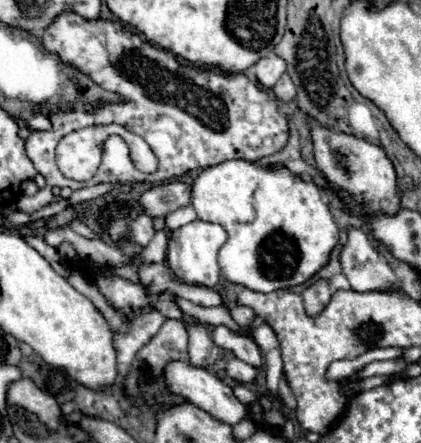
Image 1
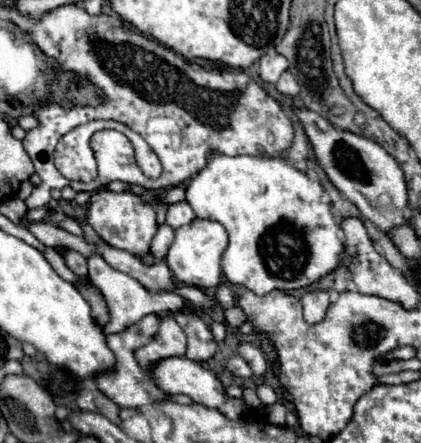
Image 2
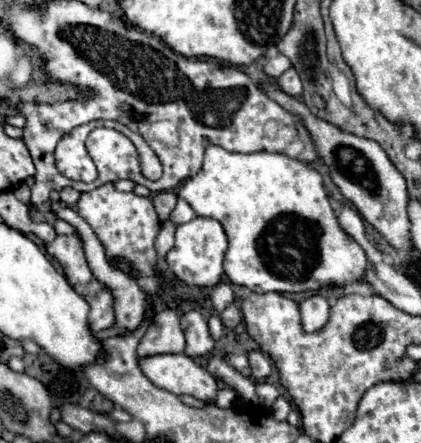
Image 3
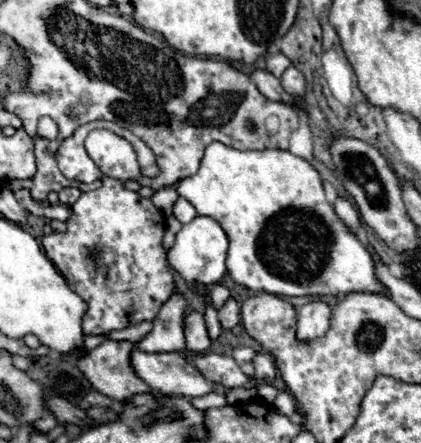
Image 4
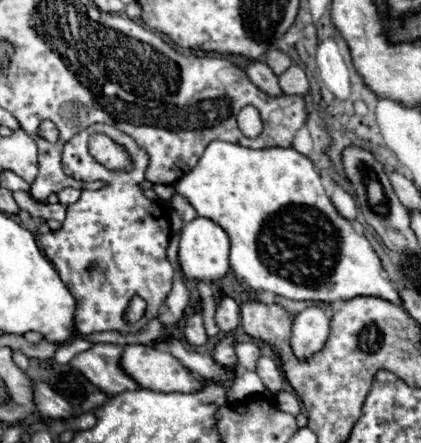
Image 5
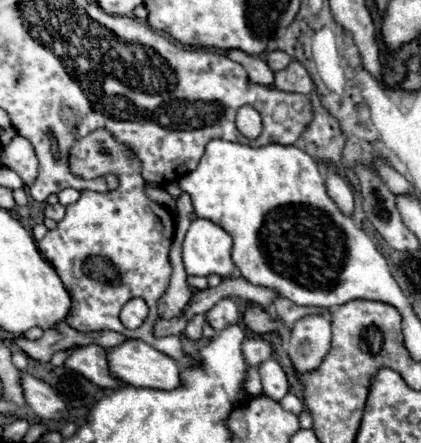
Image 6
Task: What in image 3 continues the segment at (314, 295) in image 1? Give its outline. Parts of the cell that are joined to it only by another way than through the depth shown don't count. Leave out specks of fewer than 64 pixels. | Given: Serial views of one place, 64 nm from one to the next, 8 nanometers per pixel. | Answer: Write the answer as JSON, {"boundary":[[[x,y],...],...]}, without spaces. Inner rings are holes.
{"boundary":[[[316,294],[300,302],[300,314],[302,314],[302,328],[304,332],[318,332],[326,326],[330,316],[330,304],[324,296]]]}

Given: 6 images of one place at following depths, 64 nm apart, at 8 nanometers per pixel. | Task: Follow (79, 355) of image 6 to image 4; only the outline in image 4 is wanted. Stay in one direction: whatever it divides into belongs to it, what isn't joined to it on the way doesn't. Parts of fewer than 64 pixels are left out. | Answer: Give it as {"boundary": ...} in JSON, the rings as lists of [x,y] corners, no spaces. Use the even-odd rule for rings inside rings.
{"boundary":[[[104,340],[100,346],[96,346],[94,350],[86,352],[84,356],[80,356],[80,358],[76,360],[76,366],[82,370],[82,374],[90,380],[90,384],[92,384],[98,392],[102,392],[102,394],[106,394],[106,396],[110,396],[110,398],[114,398],[114,400],[118,400],[118,402],[124,402],[124,400],[128,400],[128,398],[134,396],[134,394],[152,392],[152,390],[148,388],[148,384],[144,384],[144,382],[136,376],[136,372],[132,370],[132,366],[128,364],[128,362],[130,362],[130,352],[132,352],[132,348],[134,348],[132,342]]]}

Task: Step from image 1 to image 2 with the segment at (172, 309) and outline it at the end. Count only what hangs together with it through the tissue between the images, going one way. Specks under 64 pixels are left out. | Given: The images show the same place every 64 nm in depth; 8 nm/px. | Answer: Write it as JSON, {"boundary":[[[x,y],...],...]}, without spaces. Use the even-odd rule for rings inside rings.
{"boundary":[[[176,312],[174,318],[188,336],[186,358],[196,360],[196,362],[204,362],[204,360],[212,358],[218,344],[212,338],[212,332],[210,332],[208,324],[202,320],[202,316],[196,312]]]}

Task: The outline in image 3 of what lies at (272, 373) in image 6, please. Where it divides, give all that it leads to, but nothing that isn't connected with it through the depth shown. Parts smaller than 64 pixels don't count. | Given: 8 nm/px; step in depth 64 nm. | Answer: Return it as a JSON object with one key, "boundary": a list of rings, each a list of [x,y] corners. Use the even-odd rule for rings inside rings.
{"boundary":[[[254,350],[248,354],[248,358],[250,358],[250,366],[252,366],[252,378],[256,378],[256,382],[262,382],[264,378],[270,376],[272,362],[264,352]]]}

